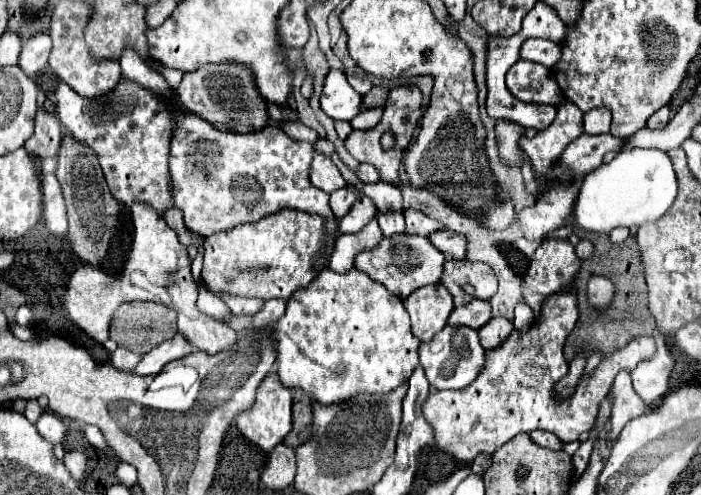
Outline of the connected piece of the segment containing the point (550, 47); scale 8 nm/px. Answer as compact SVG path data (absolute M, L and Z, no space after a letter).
M528 39L522 43L520 57L552 69L560 61L560 45L546 39Z

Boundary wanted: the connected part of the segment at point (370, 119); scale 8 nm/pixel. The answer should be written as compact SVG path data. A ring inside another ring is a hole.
M366 109L358 117L354 117L350 121L350 125L352 125L352 129L360 129L360 131L374 129L380 119L382 119L382 109Z

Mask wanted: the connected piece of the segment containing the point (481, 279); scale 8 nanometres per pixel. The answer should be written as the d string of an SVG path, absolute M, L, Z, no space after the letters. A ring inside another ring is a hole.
M468 259L446 261L440 283L450 291L456 307L474 299L490 299L498 287L496 275L486 263Z

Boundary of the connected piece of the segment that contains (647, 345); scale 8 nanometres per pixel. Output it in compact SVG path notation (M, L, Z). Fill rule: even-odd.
M572 287L570 291L558 293L544 301L542 315L530 331L514 331L502 349L486 351L486 369L482 371L482 377L474 381L474 385L468 385L466 389L432 391L422 405L422 413L434 429L438 449L456 457L458 461L472 463L478 453L492 455L498 447L524 431L544 429L554 433L562 443L576 441L580 433L590 431L598 415L598 405L612 387L616 373L622 369L632 371L640 361L650 359L656 353L656 343L652 337L636 337L624 349L604 357L602 365L592 373L592 377L582 379L572 401L566 401L566 405L558 407L554 401L550 401L550 385L554 385L558 377L566 375L568 365L562 349L576 321L578 301Z

